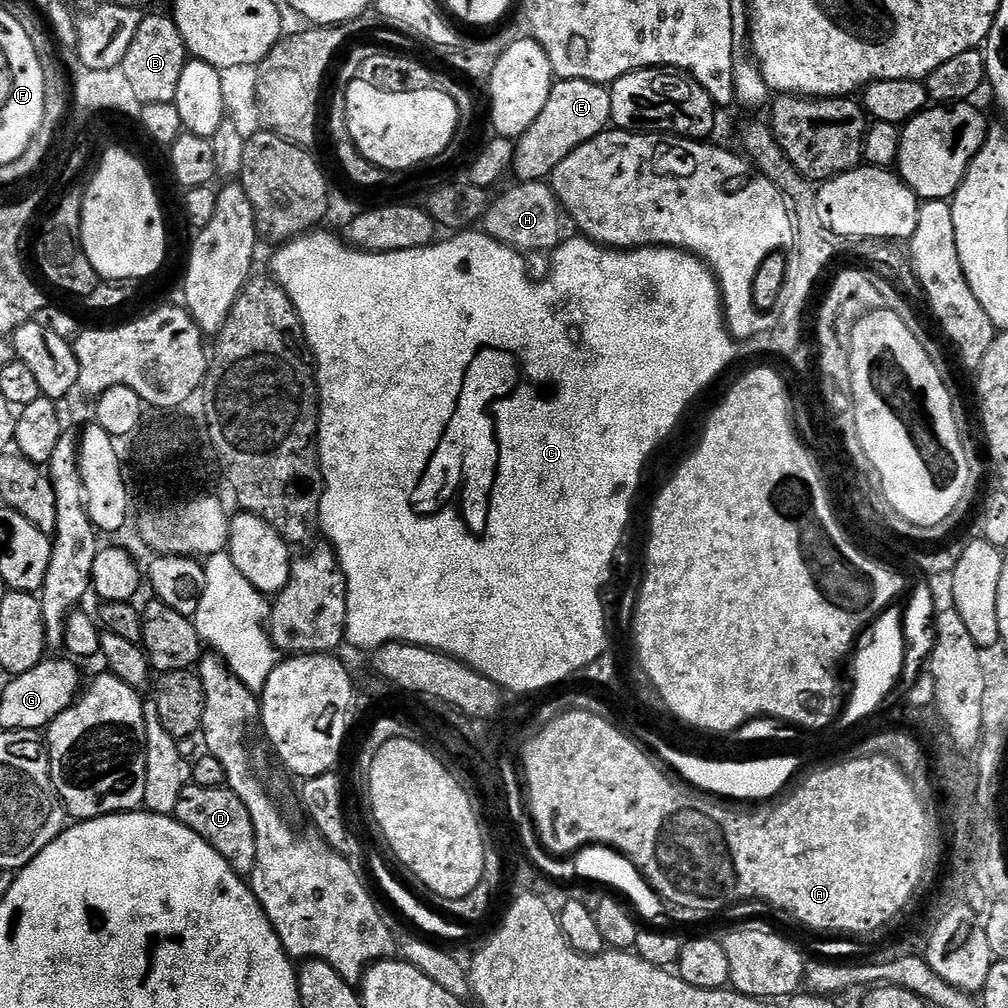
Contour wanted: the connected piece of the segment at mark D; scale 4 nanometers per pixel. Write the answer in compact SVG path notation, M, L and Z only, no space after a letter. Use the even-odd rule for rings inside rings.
M194 782L188 783L181 792L178 800L175 819L186 825L194 834L198 834L226 862L241 874L250 874L256 865L258 858L258 842L254 832L254 818L250 816L250 810L246 808L246 802L231 788L225 786L198 786Z

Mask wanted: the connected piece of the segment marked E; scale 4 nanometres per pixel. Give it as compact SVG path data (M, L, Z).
M556 80L546 102L546 110L542 110L534 126L530 126L530 130L526 130L526 134L519 137L514 172L524 182L543 181L551 177L558 162L562 162L566 154L590 142L590 138L605 131L611 124L610 91L605 85L585 80Z

